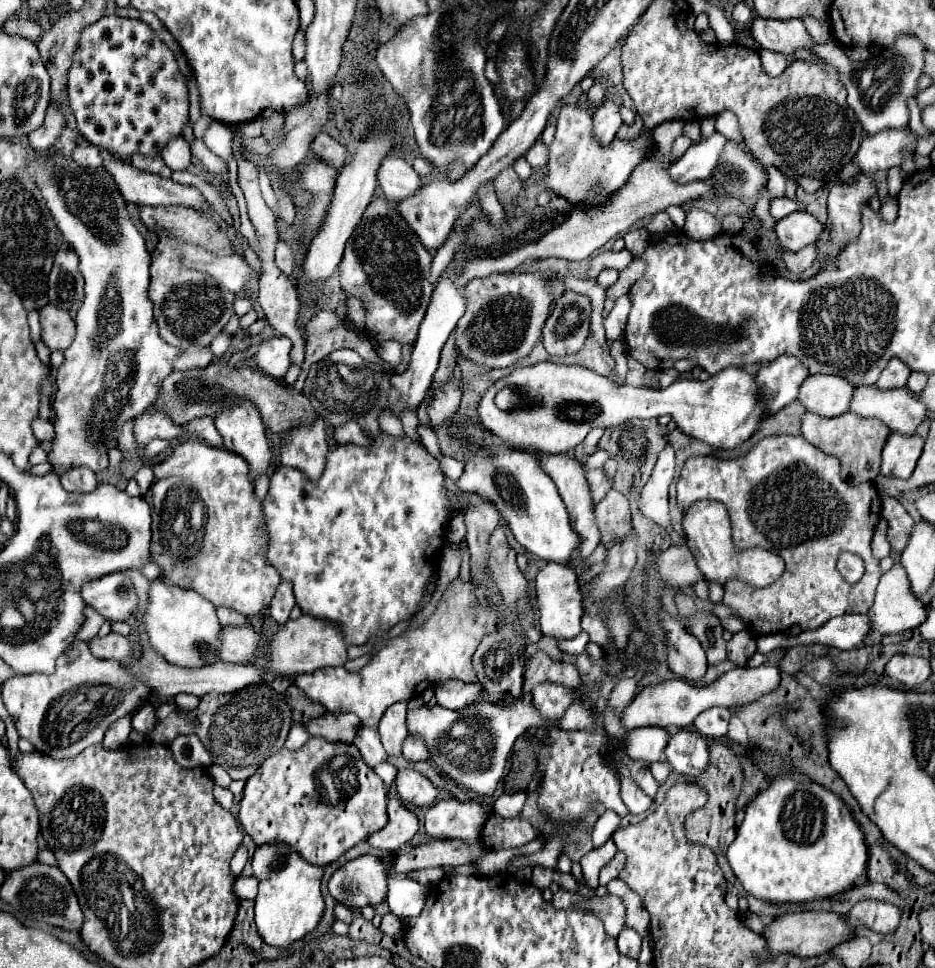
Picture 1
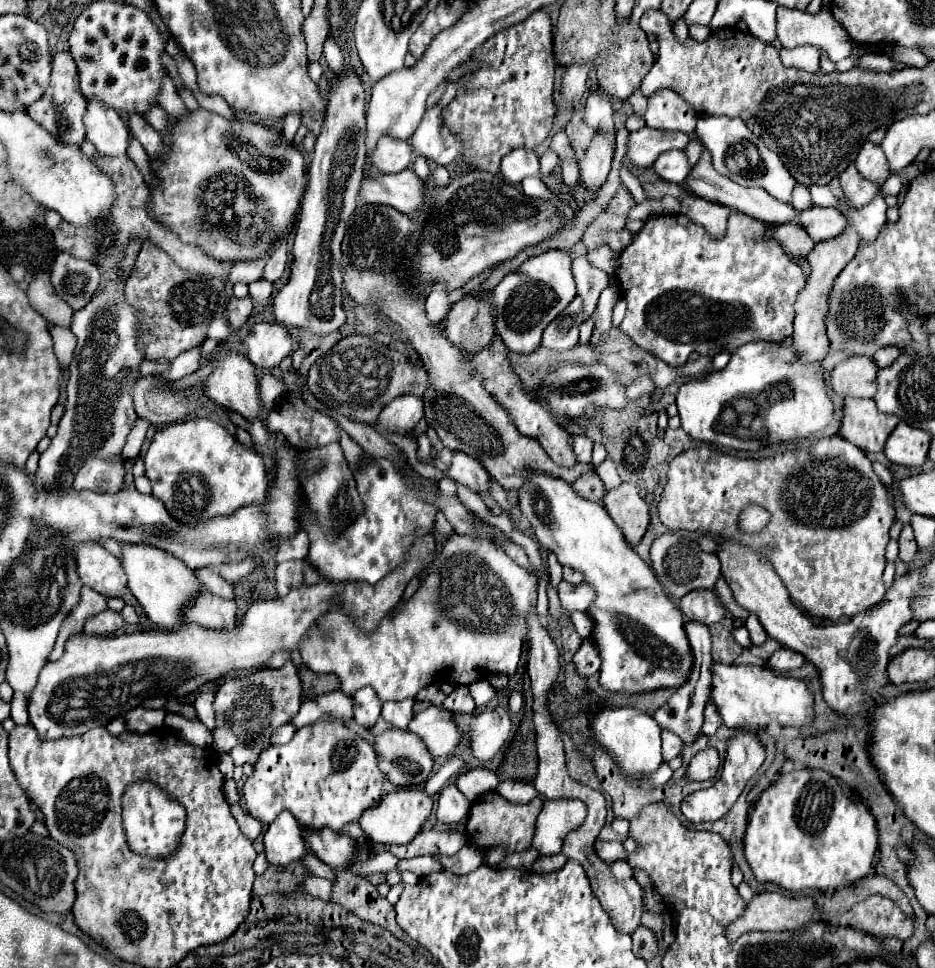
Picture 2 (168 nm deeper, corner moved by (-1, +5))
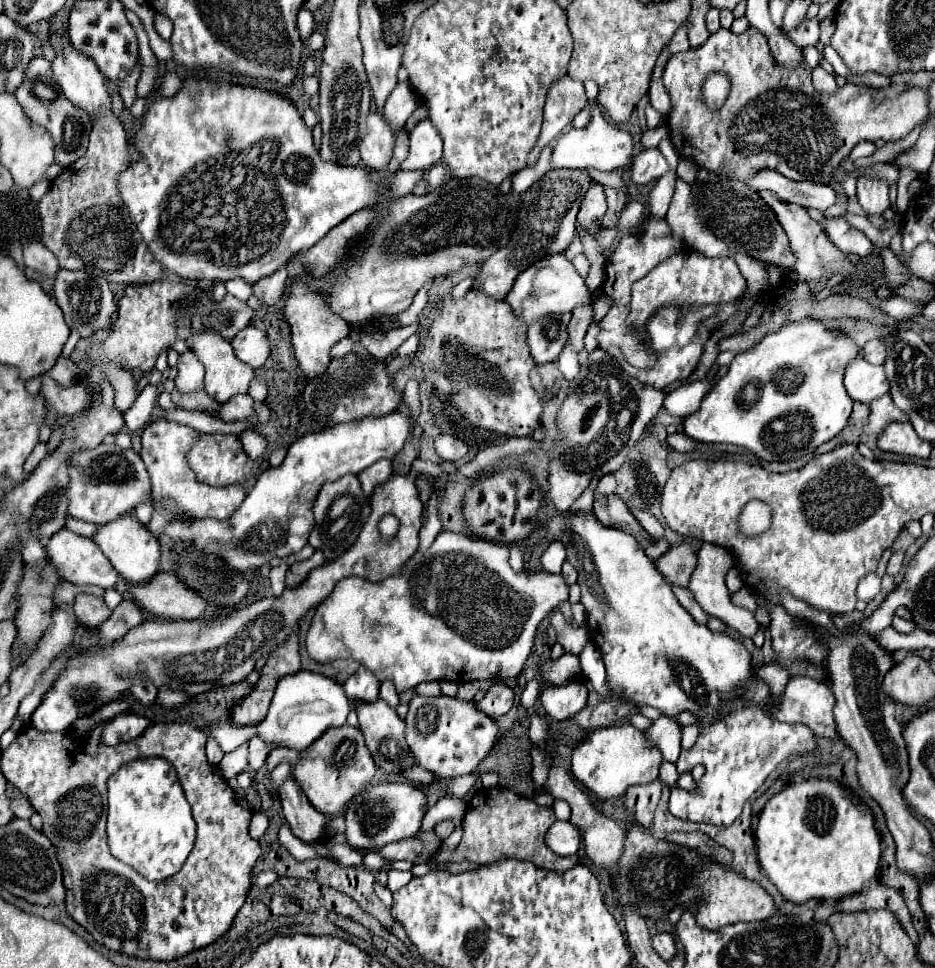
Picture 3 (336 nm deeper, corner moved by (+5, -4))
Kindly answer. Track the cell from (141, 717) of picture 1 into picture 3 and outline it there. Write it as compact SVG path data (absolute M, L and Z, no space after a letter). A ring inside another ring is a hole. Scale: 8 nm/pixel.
M132 713L118 715L104 725L100 741L104 745L118 745L126 739L136 739L136 735L140 735L148 725L150 725L150 721L144 717L138 717Z

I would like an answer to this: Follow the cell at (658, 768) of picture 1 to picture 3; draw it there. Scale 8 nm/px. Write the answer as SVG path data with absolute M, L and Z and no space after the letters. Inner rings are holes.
M660 715L658 719L652 721L650 729L644 731L644 735L654 743L656 749L660 749L666 761L670 763L678 761L682 747L680 747L680 725L674 717Z

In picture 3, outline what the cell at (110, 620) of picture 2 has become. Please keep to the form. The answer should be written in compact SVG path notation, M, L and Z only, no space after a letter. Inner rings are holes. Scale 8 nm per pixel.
M78 593L74 597L74 613L80 619L80 623L88 625L88 627L100 627L108 617L110 617L110 609L106 607L102 597L94 597L88 593Z

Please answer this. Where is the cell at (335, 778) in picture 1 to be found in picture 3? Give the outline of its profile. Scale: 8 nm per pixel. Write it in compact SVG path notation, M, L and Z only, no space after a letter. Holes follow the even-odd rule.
M348 723L338 729L328 729L310 749L304 751L304 757L294 767L294 779L298 779L298 785L306 791L310 803L314 803L314 807L324 815L342 811L344 805L372 781L374 773L376 763L364 743L360 727L350 727Z

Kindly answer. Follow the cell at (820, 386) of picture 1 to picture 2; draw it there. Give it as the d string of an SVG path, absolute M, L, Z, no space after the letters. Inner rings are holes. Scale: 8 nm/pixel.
M852 356L828 374L828 390L842 398L872 398L876 392L876 370L870 358Z

